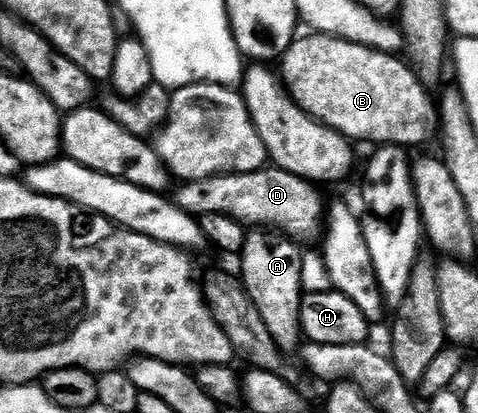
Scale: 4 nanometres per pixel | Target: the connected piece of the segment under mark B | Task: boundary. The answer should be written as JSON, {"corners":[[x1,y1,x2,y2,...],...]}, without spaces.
{"corners":[[311,33,311,38,299,37,284,55,286,61,285,81,295,101,307,114,319,122,331,126,351,140,363,138,373,144,392,146,422,146,439,137,440,110,430,99,431,91,419,77,419,72,409,61,401,62,393,53,386,53,360,43,348,42,330,34]]}

